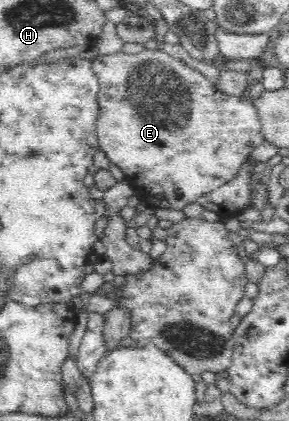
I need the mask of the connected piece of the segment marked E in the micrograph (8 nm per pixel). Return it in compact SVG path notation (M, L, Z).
M162 47L159 49L144 49L140 53L124 53L118 51L111 55L98 55L91 61L93 70L99 83L99 92L97 102L99 113L95 119L95 130L99 141L99 149L102 150L106 157L111 161L112 167L118 167L125 174L126 181L135 189L137 198L150 208L156 209L176 209L180 211L188 207L190 203L197 201L199 197L206 195L215 187L222 185L226 180L230 180L239 170L241 163L247 155L250 155L258 145L260 145L266 136L262 130L260 114L255 107L252 96L241 96L226 94L215 87L215 83L207 80L200 72L180 59L174 58L166 53Z

